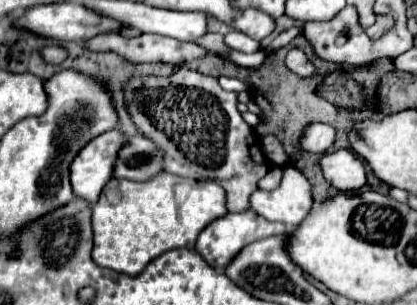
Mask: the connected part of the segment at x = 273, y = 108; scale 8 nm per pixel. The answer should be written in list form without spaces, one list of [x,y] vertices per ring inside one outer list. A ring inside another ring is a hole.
[[[299,34],[291,43],[288,43],[286,47],[278,49],[276,53],[270,53],[262,67],[260,69],[244,69],[244,67],[238,67],[234,63],[222,59],[221,57],[213,54],[208,54],[201,59],[194,60],[190,63],[186,63],[185,66],[189,69],[198,71],[201,74],[209,75],[212,77],[238,77],[242,81],[246,81],[250,85],[250,95],[254,99],[254,103],[260,107],[262,111],[262,117],[258,121],[258,125],[254,127],[254,131],[260,135],[260,137],[266,137],[266,135],[276,135],[282,145],[284,145],[284,151],[288,153],[288,159],[290,159],[290,165],[296,167],[312,185],[312,197],[314,197],[314,203],[322,203],[326,197],[334,195],[336,189],[328,183],[324,183],[322,179],[322,173],[320,173],[320,167],[318,167],[318,155],[314,153],[306,153],[304,149],[300,149],[298,145],[298,137],[300,137],[300,127],[304,123],[312,123],[312,121],[318,121],[318,123],[328,123],[336,129],[336,141],[334,141],[334,147],[332,149],[342,149],[346,147],[346,133],[352,129],[354,125],[354,113],[348,111],[348,109],[338,109],[336,105],[330,105],[328,101],[322,101],[322,97],[318,97],[316,93],[316,87],[322,83],[322,77],[330,71],[334,71],[332,65],[320,61],[315,56],[310,44],[306,38]],[[292,48],[303,49],[308,54],[310,61],[316,65],[316,75],[312,77],[298,77],[296,73],[292,73],[286,65],[284,65],[284,59],[286,59],[286,53]]]

